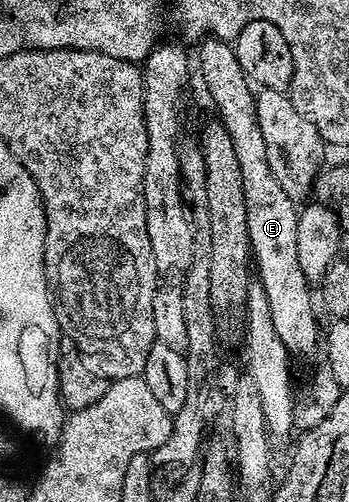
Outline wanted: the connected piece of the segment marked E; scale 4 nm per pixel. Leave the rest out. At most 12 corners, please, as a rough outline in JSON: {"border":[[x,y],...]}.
{"border":[[205,36],[200,77],[230,131],[255,276],[289,354],[316,345],[300,214],[270,171],[254,85]]}

